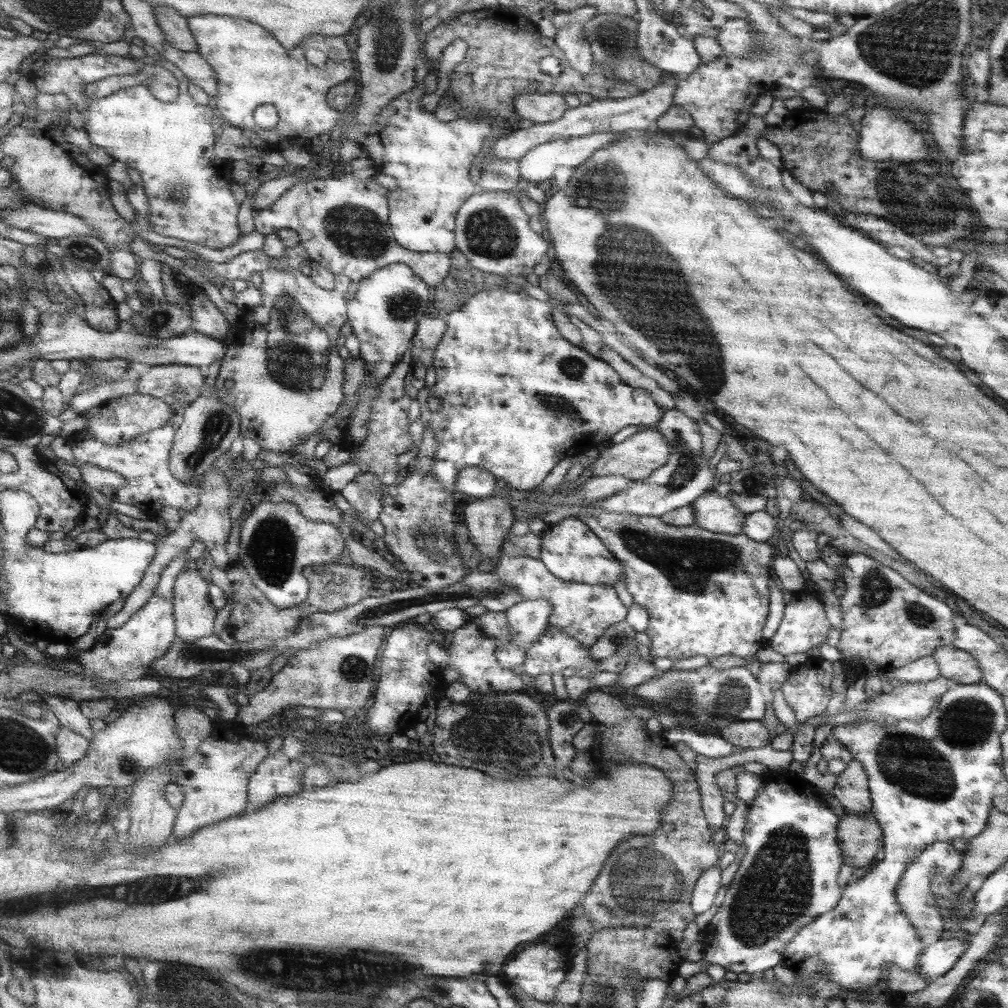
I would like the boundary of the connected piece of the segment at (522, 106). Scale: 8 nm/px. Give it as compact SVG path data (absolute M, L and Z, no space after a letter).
M539 92L516 96L516 112L521 119L535 124L545 124L559 120L570 106L563 95Z

